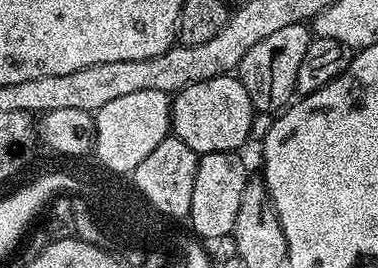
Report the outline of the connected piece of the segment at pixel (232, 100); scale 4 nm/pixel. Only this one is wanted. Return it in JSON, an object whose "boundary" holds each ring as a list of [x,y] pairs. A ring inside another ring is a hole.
{"boundary":[[[223,75],[204,79],[204,83],[192,83],[173,94],[170,119],[173,136],[178,137],[196,154],[212,151],[241,150],[250,137],[256,110],[252,107],[248,91],[237,76]]]}

